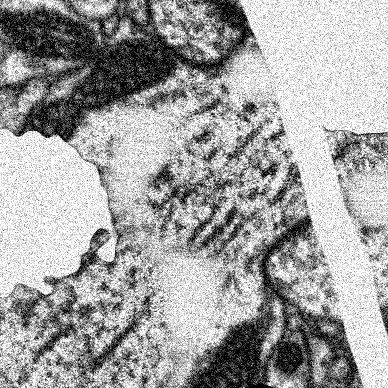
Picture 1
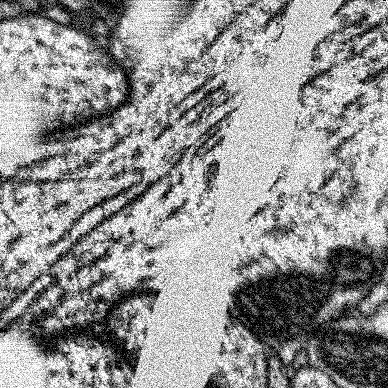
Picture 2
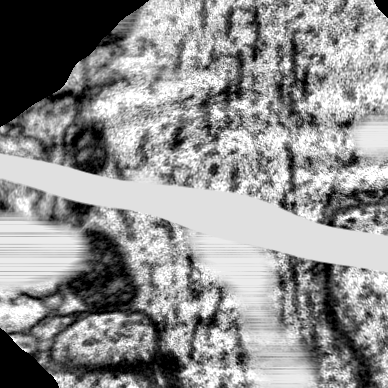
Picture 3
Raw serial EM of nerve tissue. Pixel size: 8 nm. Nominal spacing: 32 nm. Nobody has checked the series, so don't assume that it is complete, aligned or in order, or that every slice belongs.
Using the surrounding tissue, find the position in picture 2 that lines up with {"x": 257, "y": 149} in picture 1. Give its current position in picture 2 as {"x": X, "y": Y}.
{"x": 112, "y": 199}

